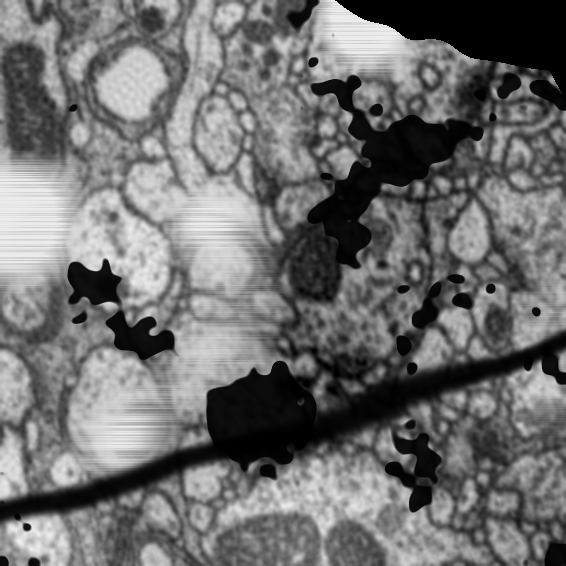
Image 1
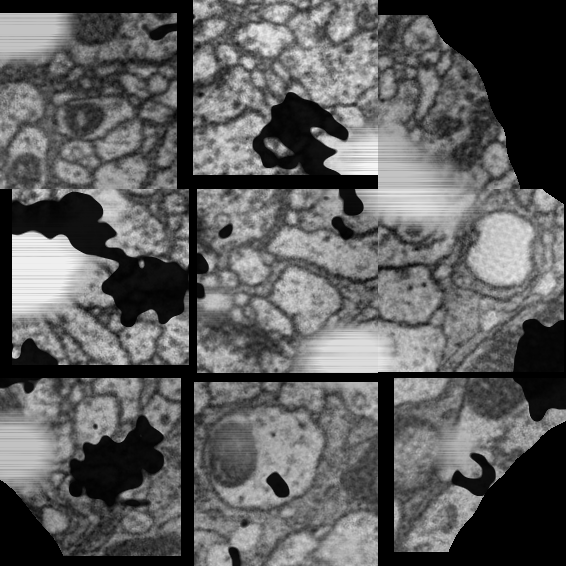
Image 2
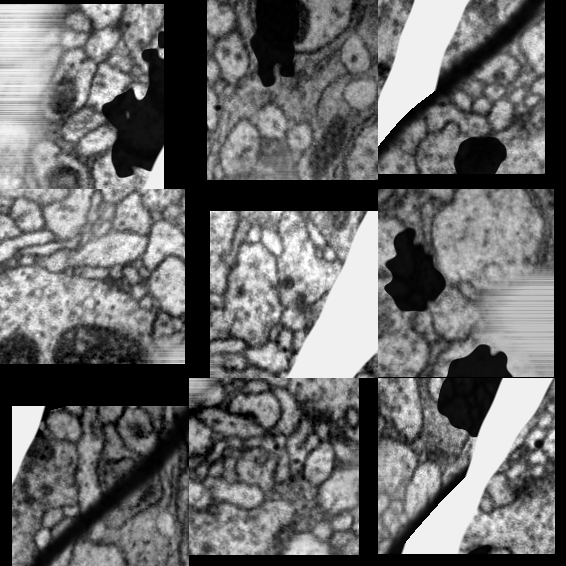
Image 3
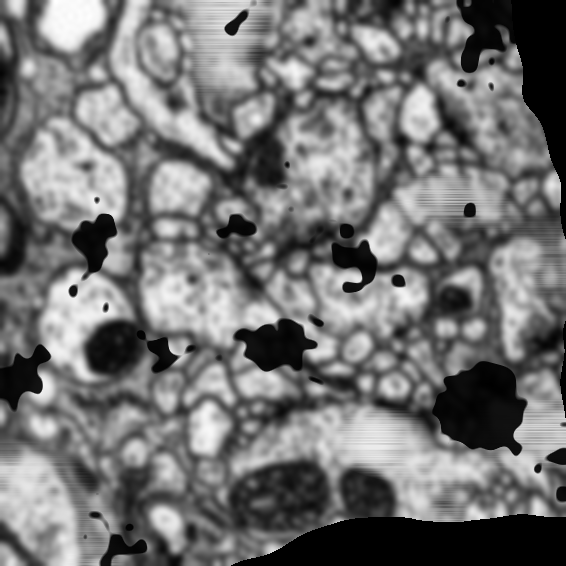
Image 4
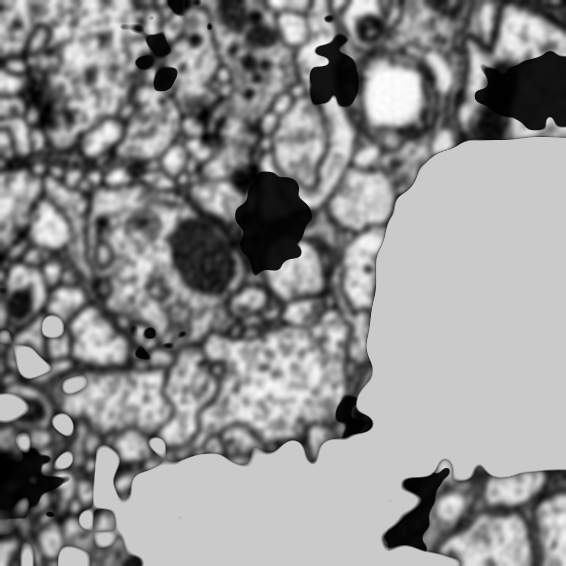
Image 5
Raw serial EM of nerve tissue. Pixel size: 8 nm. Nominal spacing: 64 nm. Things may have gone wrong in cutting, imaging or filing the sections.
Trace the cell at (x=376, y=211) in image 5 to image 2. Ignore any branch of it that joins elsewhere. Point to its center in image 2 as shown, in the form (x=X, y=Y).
(x=410, y=295)

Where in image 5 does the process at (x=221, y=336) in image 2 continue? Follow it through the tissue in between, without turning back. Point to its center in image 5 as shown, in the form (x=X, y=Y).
(x=284, y=380)

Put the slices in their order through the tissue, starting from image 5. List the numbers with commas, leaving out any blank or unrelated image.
5, 1, 4, 3, 2

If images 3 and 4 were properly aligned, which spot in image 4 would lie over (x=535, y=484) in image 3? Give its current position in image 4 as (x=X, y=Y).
(x=417, y=422)

